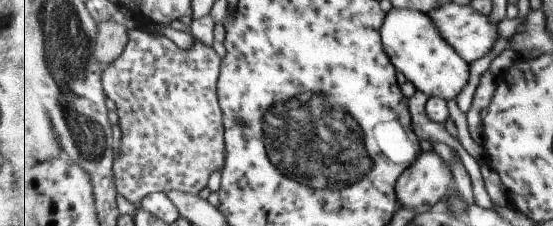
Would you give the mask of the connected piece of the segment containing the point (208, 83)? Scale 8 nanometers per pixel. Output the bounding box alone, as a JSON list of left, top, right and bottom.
[104,28,227,207]

